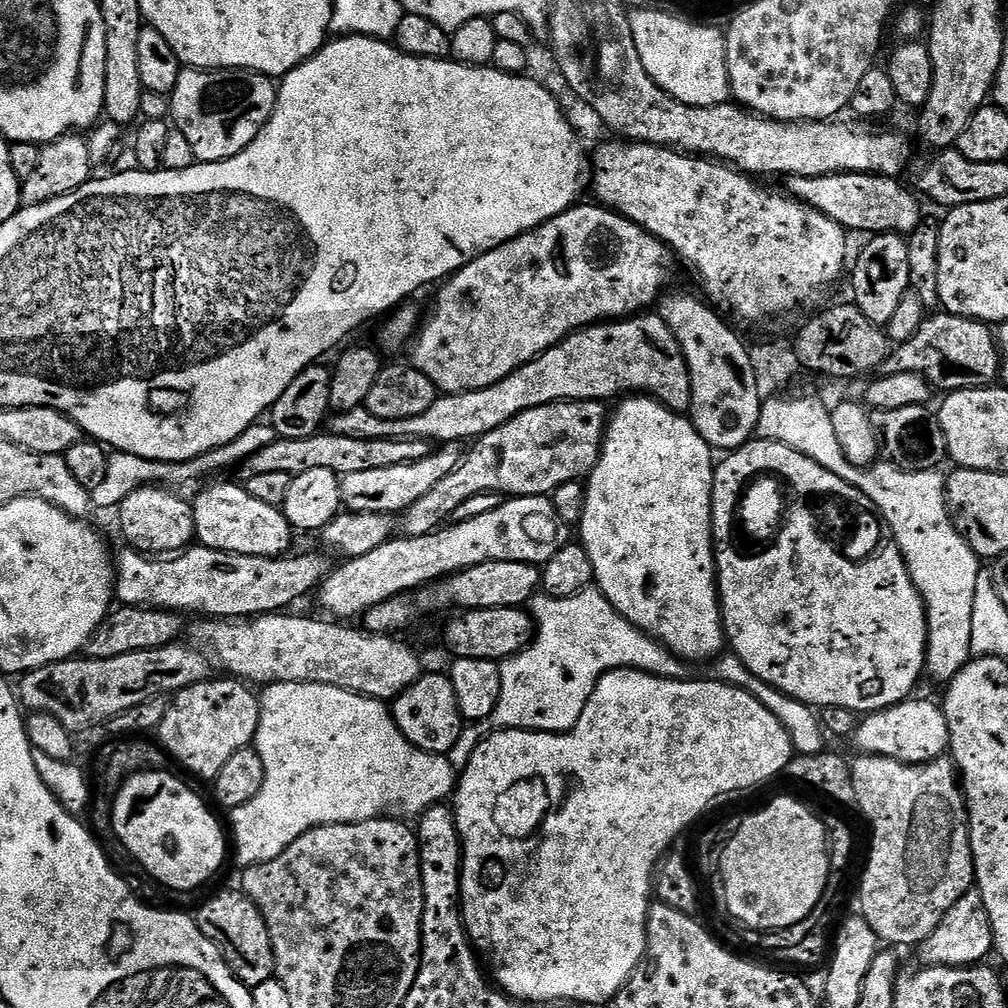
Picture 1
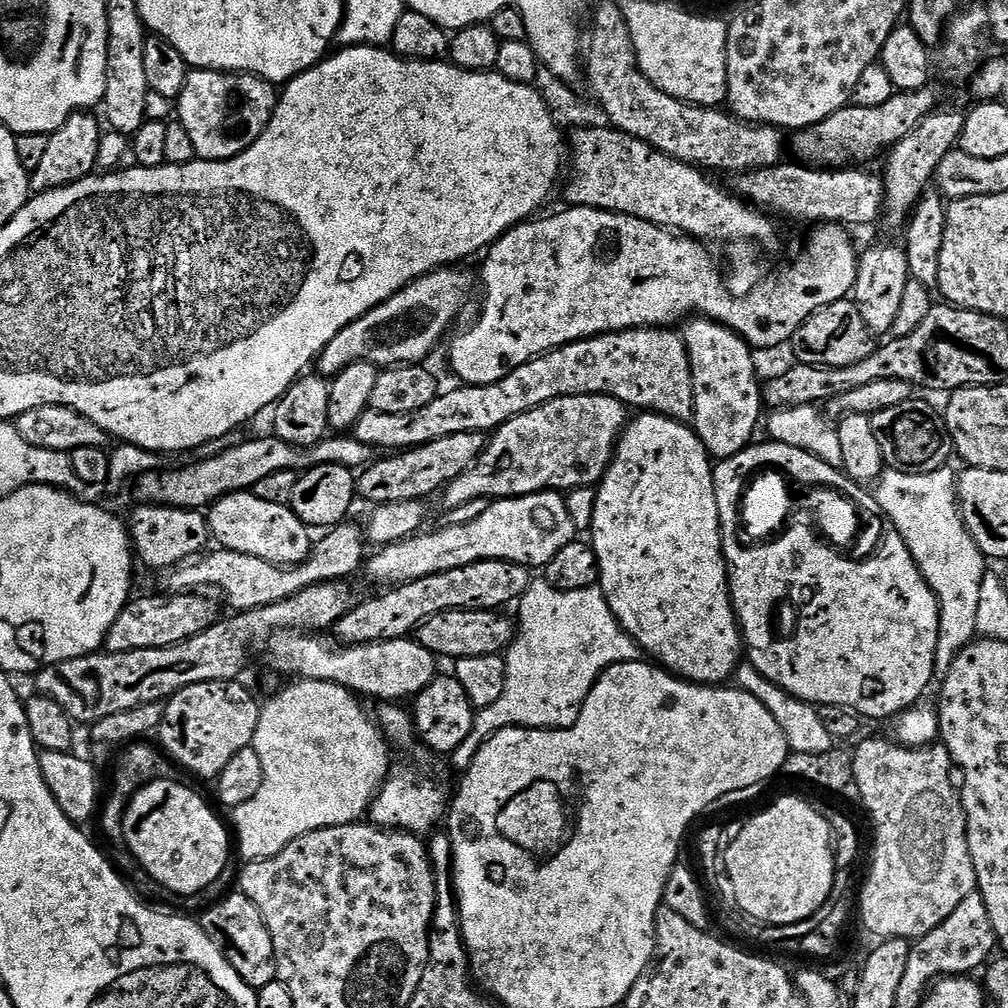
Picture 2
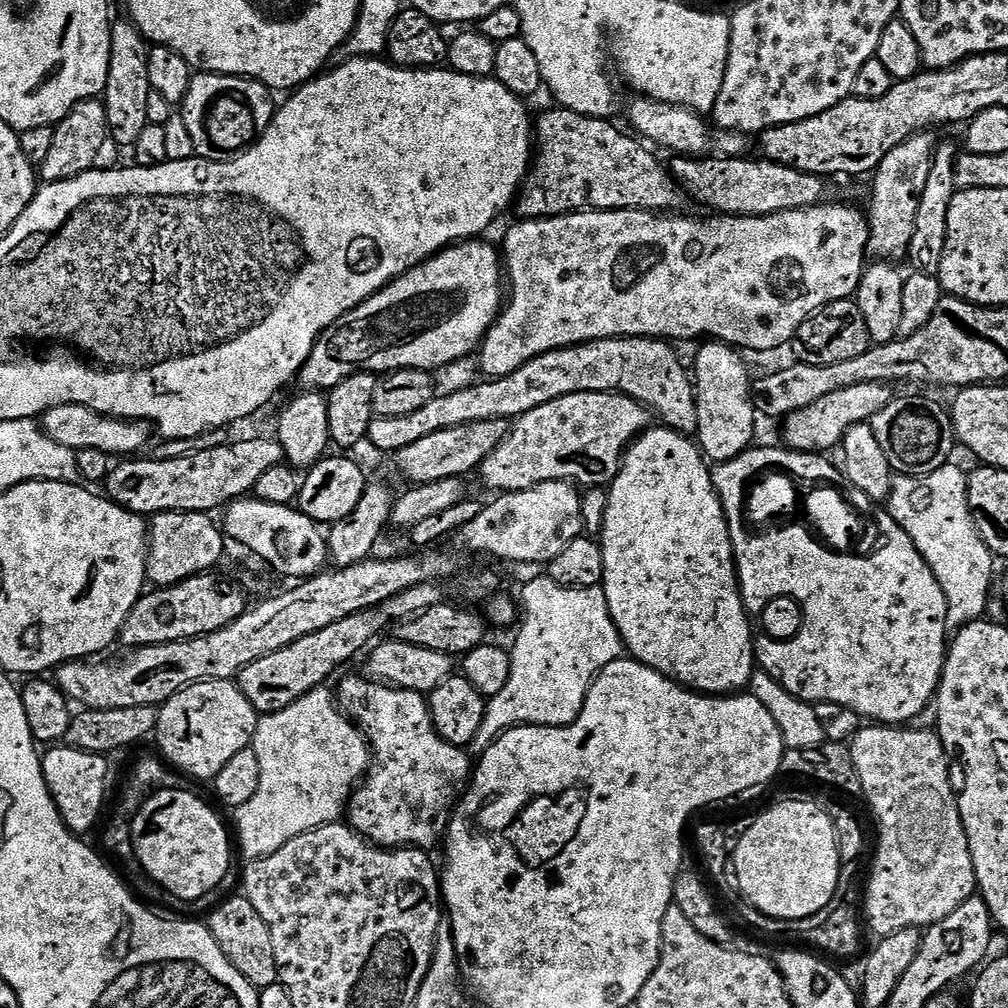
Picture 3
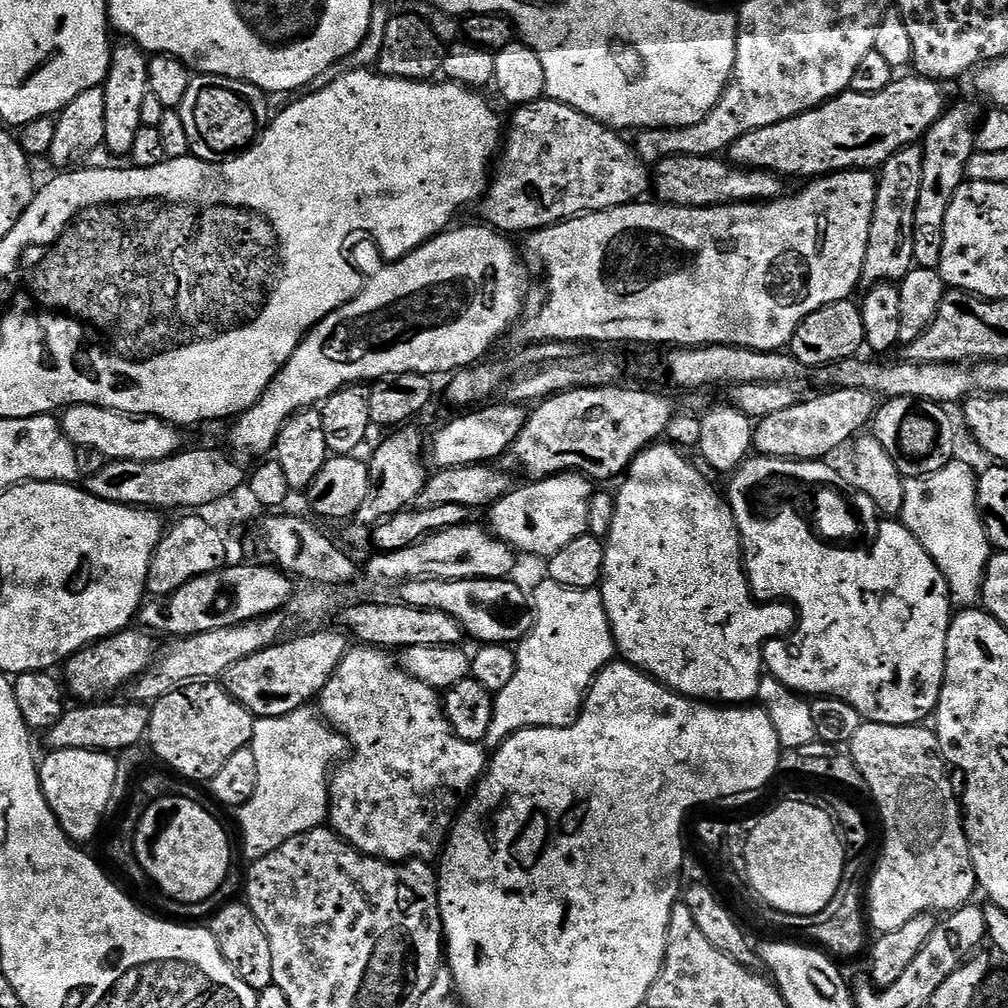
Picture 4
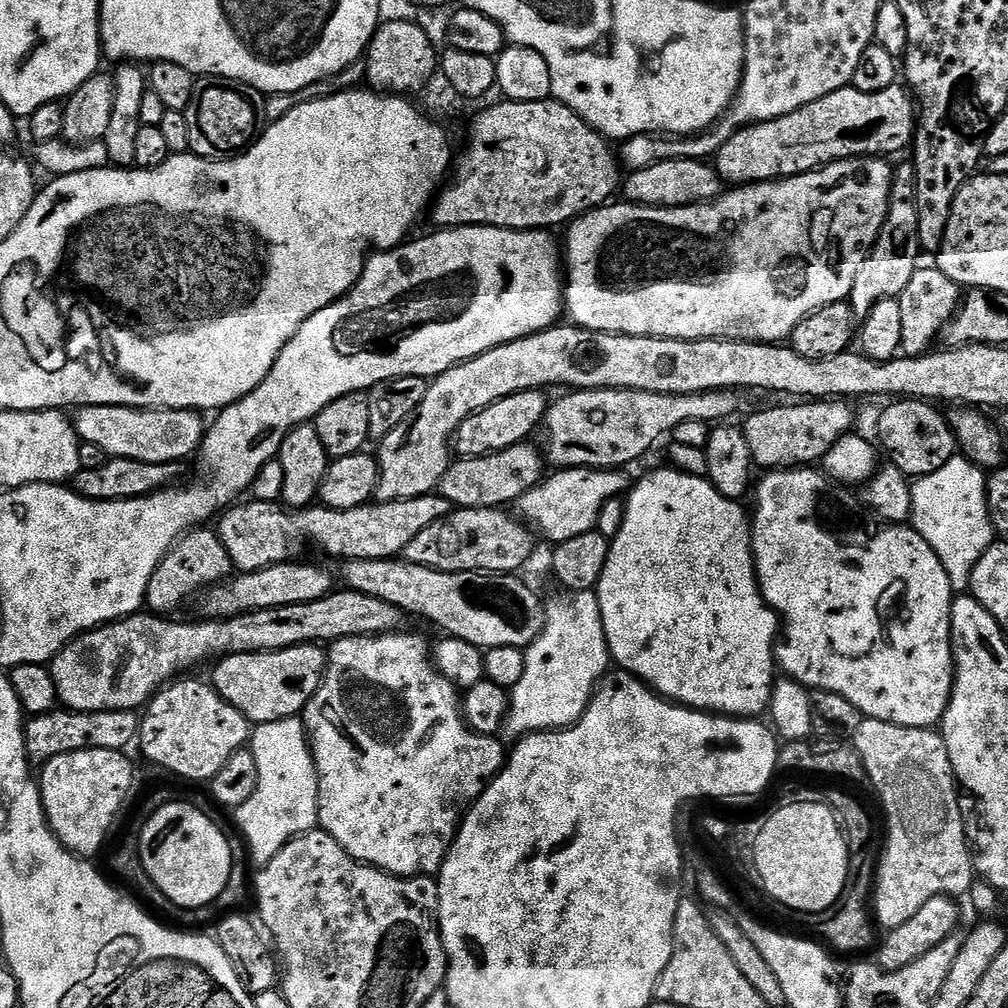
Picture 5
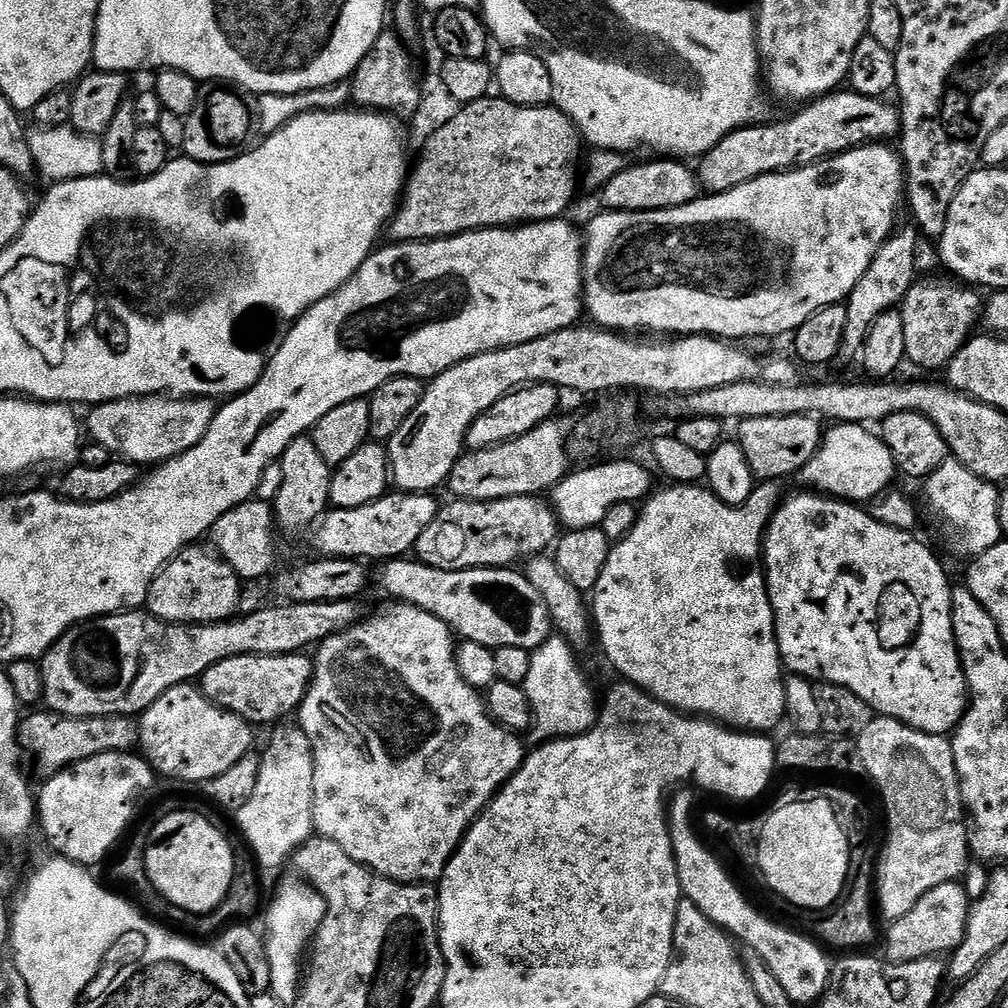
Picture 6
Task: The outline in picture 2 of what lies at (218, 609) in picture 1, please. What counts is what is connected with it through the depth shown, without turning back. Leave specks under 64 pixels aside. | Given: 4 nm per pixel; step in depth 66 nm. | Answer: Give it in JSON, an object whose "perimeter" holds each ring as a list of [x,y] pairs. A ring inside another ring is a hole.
{"perimeter":[[[353,522],[338,524],[327,529],[324,536],[312,545],[312,553],[301,564],[282,565],[266,562],[262,558],[254,558],[246,554],[229,552],[227,550],[209,551],[183,566],[177,566],[167,573],[164,584],[169,593],[186,592],[189,590],[212,590],[217,588],[228,599],[232,610],[249,612],[252,608],[270,606],[274,602],[282,602],[292,598],[302,590],[315,584],[324,584],[328,580],[347,581],[356,571],[361,571],[365,563],[364,548],[366,536]],[[212,552],[212,553],[211,553]],[[209,555],[209,556],[208,556]],[[361,563],[361,564],[360,564]]]}

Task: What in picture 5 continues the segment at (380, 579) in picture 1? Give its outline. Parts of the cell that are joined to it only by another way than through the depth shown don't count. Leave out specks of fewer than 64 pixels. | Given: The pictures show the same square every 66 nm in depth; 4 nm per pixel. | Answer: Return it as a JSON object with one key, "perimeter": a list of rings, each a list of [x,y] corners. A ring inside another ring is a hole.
{"perimeter":[[[565,468],[553,471],[535,488],[520,497],[519,519],[529,528],[538,529],[538,532],[540,527],[539,535],[552,540],[553,545],[566,542],[570,538],[578,538],[578,534],[586,534],[595,529],[598,514],[602,506],[606,506],[606,502],[623,497],[629,491],[630,480],[624,475],[620,470],[599,468]]]}

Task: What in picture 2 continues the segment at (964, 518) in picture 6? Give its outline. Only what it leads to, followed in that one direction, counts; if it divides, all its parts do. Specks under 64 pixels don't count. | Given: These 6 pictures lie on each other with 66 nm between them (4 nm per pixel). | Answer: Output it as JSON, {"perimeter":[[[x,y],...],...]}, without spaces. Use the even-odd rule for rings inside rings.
{"perimeter":[[[945,466],[930,474],[885,470],[874,484],[877,509],[886,517],[887,523],[898,530],[922,578],[926,578],[940,603],[940,633],[936,651],[936,676],[940,678],[948,673],[961,650],[977,639],[978,598],[981,597],[986,569],[986,558],[964,525],[960,504],[956,500],[958,476],[950,469]]]}

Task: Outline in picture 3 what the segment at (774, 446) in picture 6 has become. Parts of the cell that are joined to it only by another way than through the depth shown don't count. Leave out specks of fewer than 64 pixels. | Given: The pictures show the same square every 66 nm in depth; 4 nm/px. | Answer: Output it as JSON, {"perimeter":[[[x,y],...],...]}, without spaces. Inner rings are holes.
{"perimeter":[[[862,382],[858,386],[846,386],[846,390],[834,390],[834,394],[826,394],[819,402],[806,406],[806,410],[798,410],[785,416],[783,443],[794,452],[811,452],[813,454],[828,454],[844,440],[846,430],[855,424],[869,423],[874,414],[886,410],[894,399],[893,389],[887,384],[878,382]]]}

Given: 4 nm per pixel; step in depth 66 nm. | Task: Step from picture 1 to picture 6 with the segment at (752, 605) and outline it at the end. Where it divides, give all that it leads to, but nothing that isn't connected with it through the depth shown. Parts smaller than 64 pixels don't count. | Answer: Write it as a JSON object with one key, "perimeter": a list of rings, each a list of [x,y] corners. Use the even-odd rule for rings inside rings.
{"perimeter":[[[800,490],[797,496],[783,501],[772,513],[767,529],[762,537],[762,563],[768,582],[768,597],[776,619],[776,641],[780,647],[781,661],[789,673],[797,672],[800,678],[811,678],[816,682],[837,684],[854,690],[862,702],[872,706],[873,713],[889,716],[917,728],[919,732],[929,732],[931,736],[951,733],[968,706],[968,683],[964,681],[964,669],[960,666],[960,652],[956,648],[954,626],[952,625],[952,590],[948,576],[940,565],[940,560],[920,540],[915,540],[912,532],[878,522],[871,511],[862,509],[855,503],[838,500],[827,494],[817,494],[812,490]]]}

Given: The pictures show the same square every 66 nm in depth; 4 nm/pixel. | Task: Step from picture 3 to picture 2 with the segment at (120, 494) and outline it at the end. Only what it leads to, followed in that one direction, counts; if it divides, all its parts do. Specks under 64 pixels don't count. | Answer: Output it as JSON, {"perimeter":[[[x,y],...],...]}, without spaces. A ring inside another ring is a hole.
{"perimeter":[[[268,434],[268,436],[258,437],[257,440],[244,440],[241,444],[240,441],[233,443],[232,447],[214,454],[206,460],[191,462],[192,464],[186,465],[185,468],[168,466],[158,472],[147,472],[135,477],[134,485],[136,484],[136,496],[140,504],[170,504],[173,508],[204,510],[215,504],[217,500],[221,500],[222,497],[230,495],[231,492],[249,491],[255,484],[262,482],[262,478],[266,478],[270,474],[278,474],[278,470],[290,470],[297,474],[303,474],[310,468],[330,466],[331,464],[346,466],[353,470],[363,470],[373,463],[373,460],[374,449],[358,442],[355,435],[352,434],[332,434],[309,448],[297,448],[296,445],[278,438],[275,434]]]}

